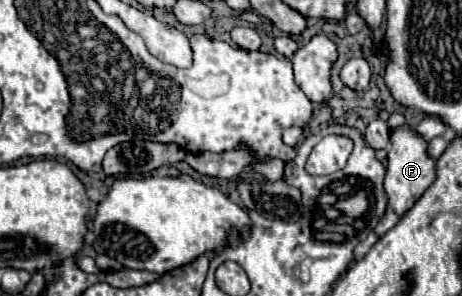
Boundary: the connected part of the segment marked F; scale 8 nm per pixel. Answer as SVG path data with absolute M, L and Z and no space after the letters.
M407 124L391 130L389 154L387 154L389 164L387 164L387 176L385 176L385 192L387 192L387 198L389 198L389 206L399 216L403 216L435 180L435 160L429 156L427 146L429 146L427 140L423 140L423 136L419 136Z

